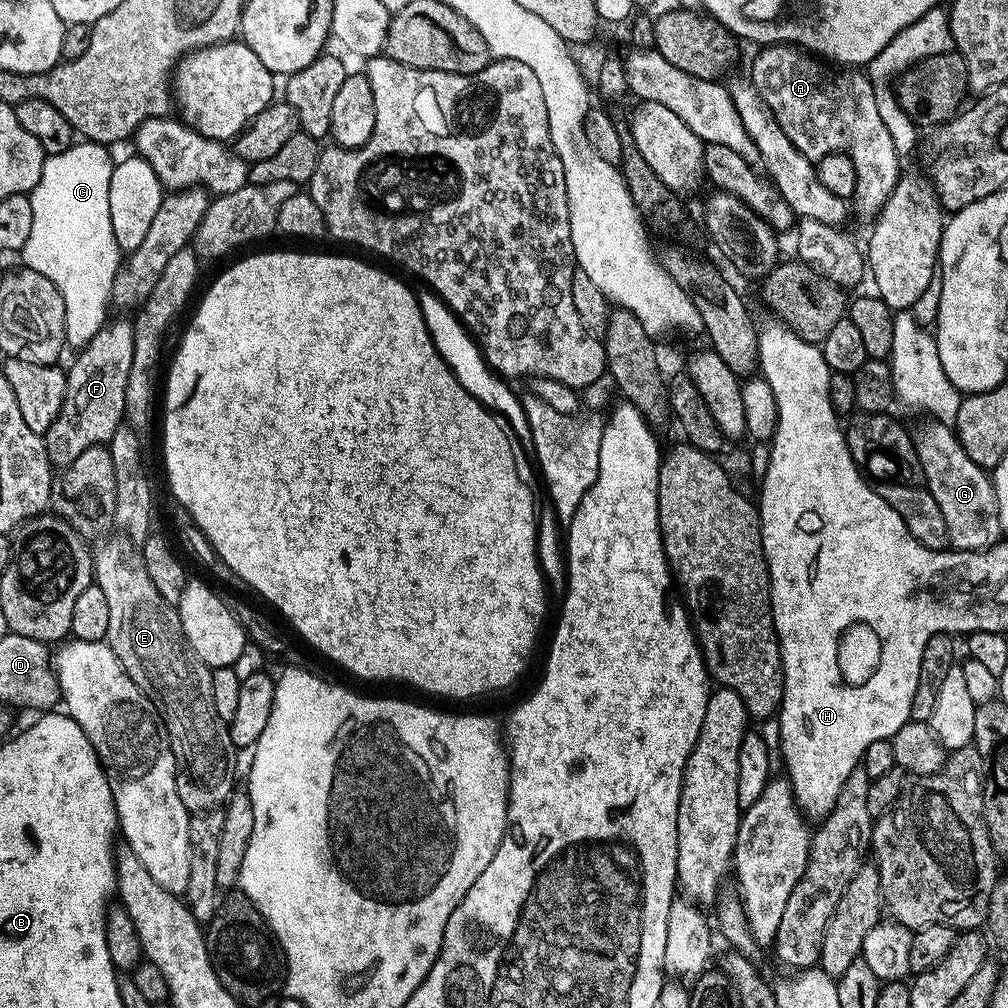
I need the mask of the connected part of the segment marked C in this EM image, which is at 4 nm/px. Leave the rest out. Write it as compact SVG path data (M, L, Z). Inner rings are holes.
M76 142L64 152L45 159L42 178L38 178L30 193L34 210L30 238L26 238L26 246L18 253L19 259L24 259L21 260L23 267L50 278L58 294L62 294L62 302L66 306L64 339L67 347L73 350L87 346L90 338L94 338L94 334L98 334L98 330L109 319L108 308L110 309L114 278L122 263L122 253L114 238L114 226L110 226L110 178L114 159L108 152L111 151L103 144Z

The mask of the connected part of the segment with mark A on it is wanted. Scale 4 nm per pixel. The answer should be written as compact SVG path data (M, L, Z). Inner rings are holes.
M765 45L757 52L750 79L787 138L813 163L830 153L847 154L857 171L853 209L862 218L875 219L901 178L902 158L883 125L872 80L858 70L830 67L797 45Z

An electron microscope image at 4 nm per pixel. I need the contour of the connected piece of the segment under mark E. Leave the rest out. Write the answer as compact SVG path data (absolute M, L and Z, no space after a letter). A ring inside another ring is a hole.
M112 534L100 542L94 548L94 583L100 587L102 594L106 594L106 603L110 606L110 630L106 642L142 694L156 703L156 711L164 721L172 743L172 753L176 756L178 798L182 798L189 810L219 809L234 791L232 783L236 780L236 764L232 761L234 749L228 725L225 720L218 718L218 710L214 710L214 693L210 683L212 669L202 662L202 658L198 658L198 654L194 654L182 630L177 605L166 602L166 598L158 594L154 582L150 582L144 557L130 538L123 534Z

